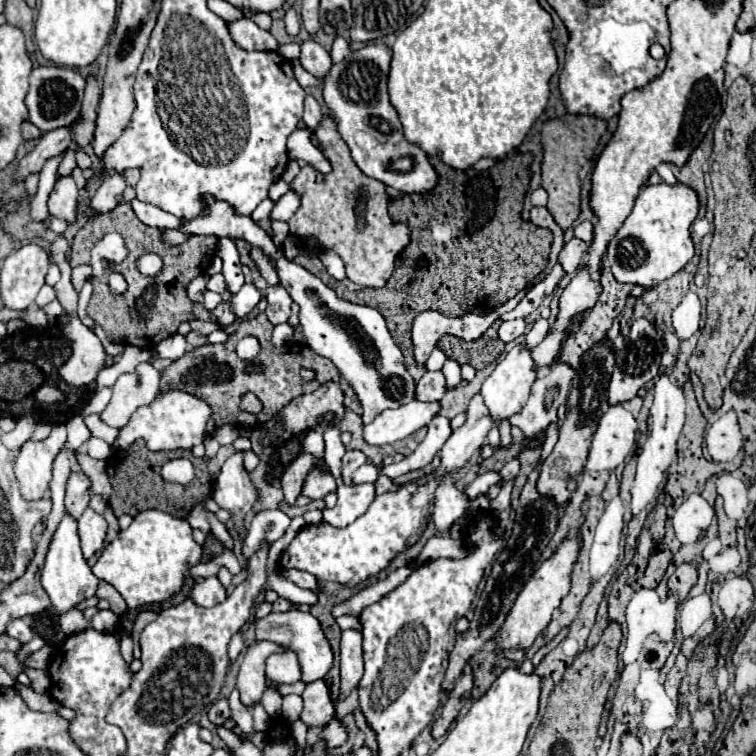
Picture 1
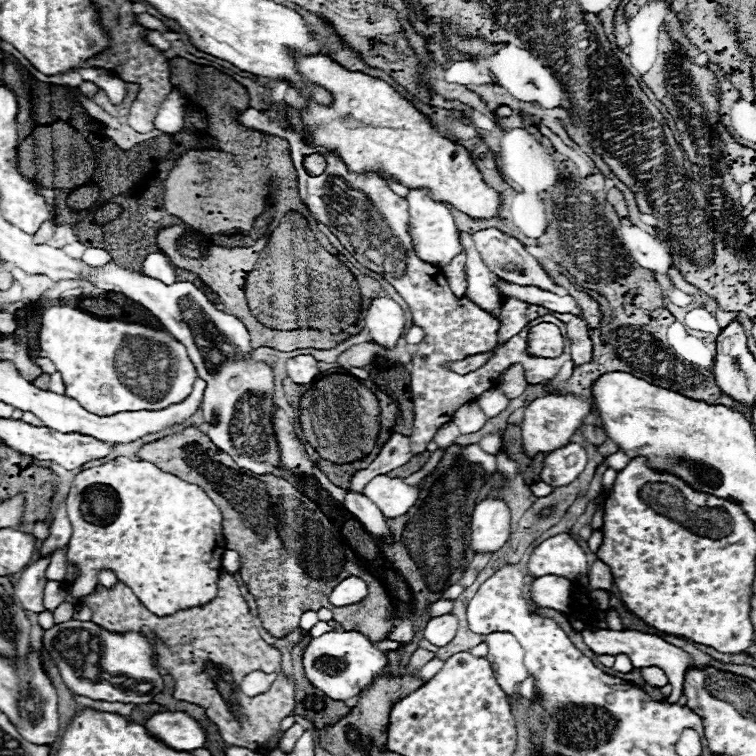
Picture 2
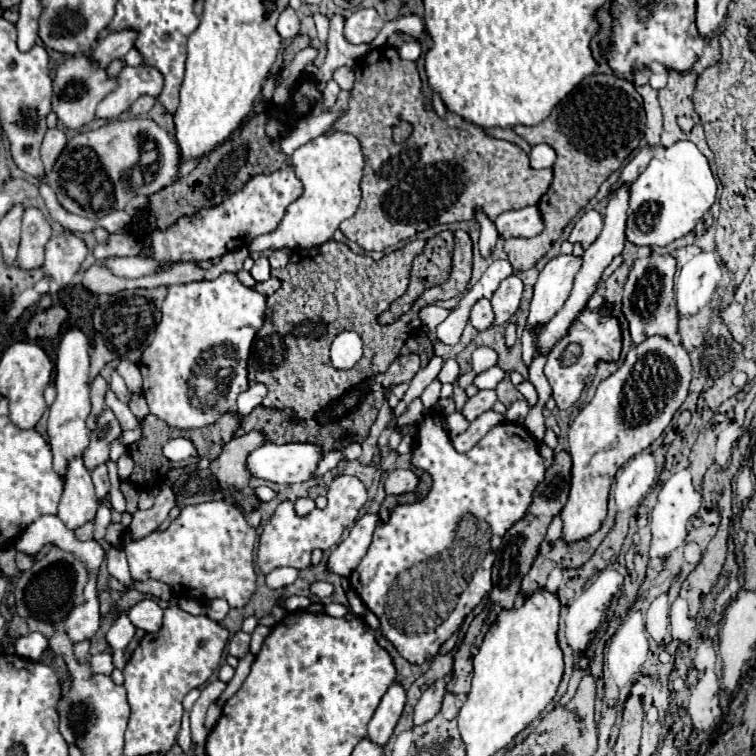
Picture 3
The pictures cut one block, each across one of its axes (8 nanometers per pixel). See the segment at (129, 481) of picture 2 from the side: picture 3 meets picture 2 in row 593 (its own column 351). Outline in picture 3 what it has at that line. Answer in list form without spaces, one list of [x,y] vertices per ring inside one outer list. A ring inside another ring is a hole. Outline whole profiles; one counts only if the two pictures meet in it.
[[[342,66],[342,68],[338,68],[336,72],[334,72],[334,80],[338,82],[338,86],[342,88],[342,90],[352,90],[354,88],[354,72],[352,72],[352,68],[346,68],[346,66]],[[338,130],[332,134],[322,134],[294,150],[292,166],[296,170],[296,176],[304,184],[304,194],[288,206],[284,220],[280,222],[276,232],[252,240],[252,246],[248,246],[250,252],[264,252],[268,248],[282,246],[288,248],[320,246],[332,238],[342,220],[348,220],[358,210],[358,204],[362,200],[360,180],[366,166],[366,158],[362,156],[362,146],[358,144],[358,138]]]

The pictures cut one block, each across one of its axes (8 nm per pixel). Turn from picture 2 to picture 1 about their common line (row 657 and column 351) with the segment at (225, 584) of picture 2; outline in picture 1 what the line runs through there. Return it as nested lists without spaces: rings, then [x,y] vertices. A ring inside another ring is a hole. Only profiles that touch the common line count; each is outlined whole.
[[[324,116],[314,134],[324,158],[332,166],[332,172],[322,174],[310,164],[304,164],[300,168],[300,174],[290,184],[290,188],[294,188],[302,196],[300,208],[288,220],[290,234],[300,240],[306,240],[310,234],[316,236],[320,248],[330,248],[344,260],[346,276],[352,282],[360,286],[382,288],[394,272],[398,254],[402,252],[402,248],[406,248],[406,244],[410,244],[410,228],[390,218],[390,196],[386,192],[386,186],[374,178],[368,178],[354,164],[348,152],[340,152],[346,148],[342,146],[334,118]]]

